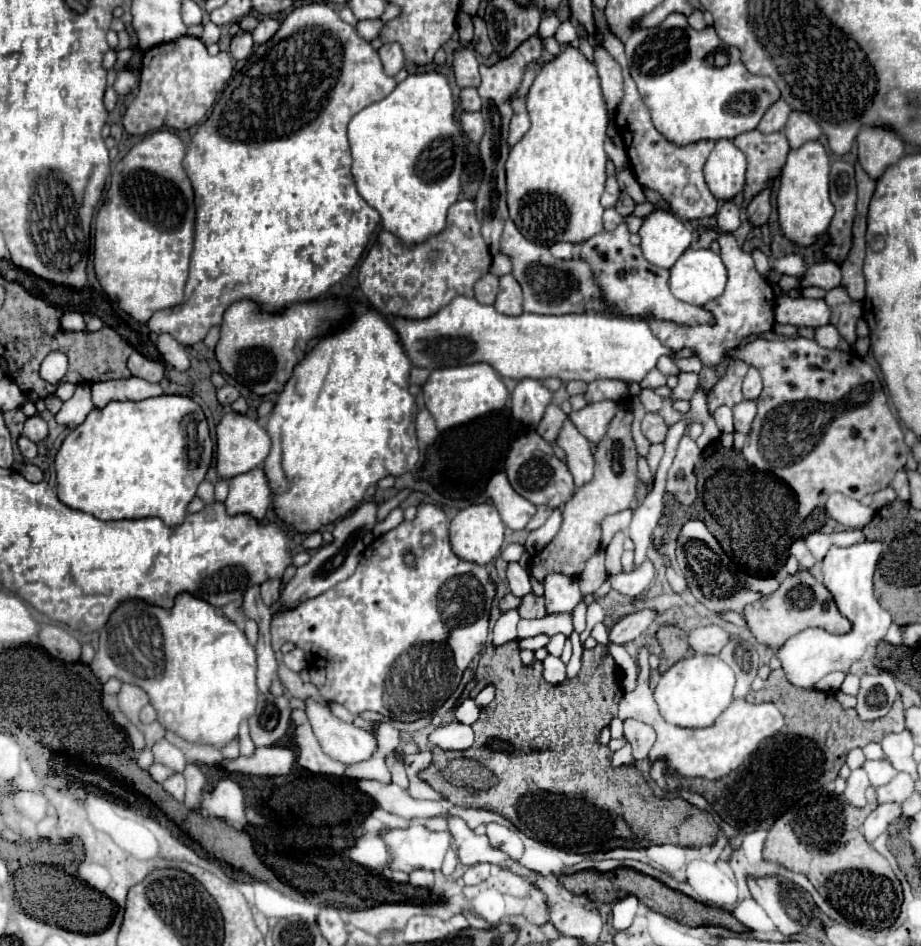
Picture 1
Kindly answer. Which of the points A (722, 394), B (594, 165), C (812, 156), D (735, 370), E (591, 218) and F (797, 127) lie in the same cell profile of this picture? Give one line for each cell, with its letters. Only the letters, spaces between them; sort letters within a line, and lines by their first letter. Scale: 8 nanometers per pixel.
A D
B E
C
F

